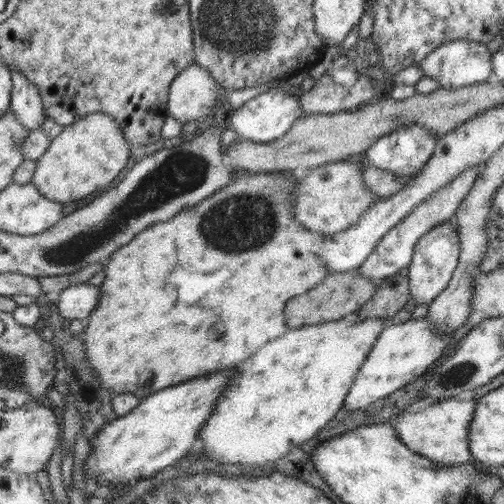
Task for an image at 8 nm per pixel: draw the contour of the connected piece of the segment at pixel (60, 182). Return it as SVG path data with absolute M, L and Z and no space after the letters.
M91 113L64 127L62 133L51 139L46 152L36 160L31 182L48 200L74 202L114 182L128 164L131 153L122 129L114 118L103 113Z

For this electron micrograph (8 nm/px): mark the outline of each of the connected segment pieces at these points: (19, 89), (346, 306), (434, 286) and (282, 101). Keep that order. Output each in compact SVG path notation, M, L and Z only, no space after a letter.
M12 67L9 71L12 83L10 110L26 130L36 130L47 118L38 87L18 69Z
M358 269L348 272L328 272L326 278L304 294L293 296L286 302L285 324L290 329L321 322L354 317L363 304L374 296L378 283L368 280Z
M450 220L436 225L417 240L412 261L407 266L406 277L409 280L411 298L416 300L418 305L430 304L448 286L457 267L460 251L457 227Z
M275 87L258 94L237 108L230 116L230 128L242 139L248 139L255 143L268 143L282 138L302 115L304 112L301 112L298 97Z

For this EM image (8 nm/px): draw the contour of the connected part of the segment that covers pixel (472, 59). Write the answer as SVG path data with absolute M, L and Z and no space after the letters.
M448 41L446 44L438 46L436 50L432 50L418 65L423 70L423 76L433 78L436 82L439 82L441 87L447 89L450 87L469 87L494 78L492 54L487 50L486 45L480 44L480 42Z

